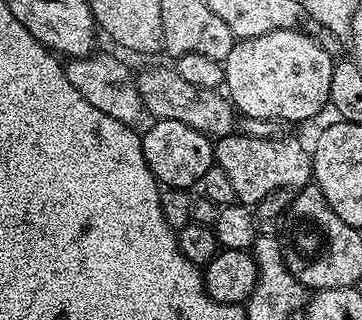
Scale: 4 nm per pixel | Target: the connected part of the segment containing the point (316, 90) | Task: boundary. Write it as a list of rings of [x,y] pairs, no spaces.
[[[278,30],[265,36],[236,41],[225,60],[225,90],[240,115],[248,118],[274,118],[284,123],[303,122],[313,117],[322,106],[328,105],[329,76],[333,76],[335,62],[301,30]]]

